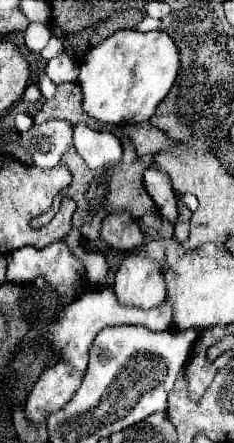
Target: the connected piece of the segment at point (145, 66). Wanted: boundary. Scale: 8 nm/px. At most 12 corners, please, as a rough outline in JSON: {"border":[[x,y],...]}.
{"border":[[118,30],[86,52],[84,112],[150,120],[180,68],[166,32]]}

